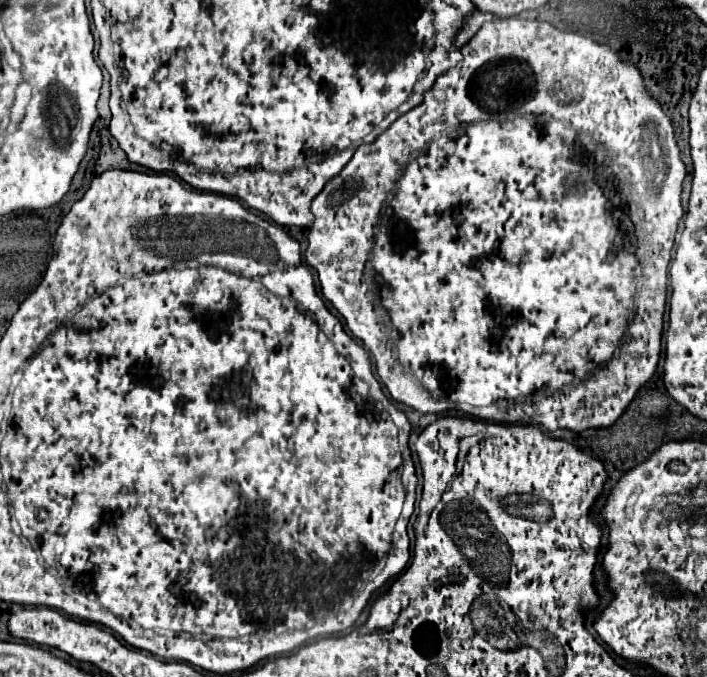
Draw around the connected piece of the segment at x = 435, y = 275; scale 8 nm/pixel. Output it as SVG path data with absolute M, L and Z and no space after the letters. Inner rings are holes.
M520 17L492 19L484 23L460 51L464 55L462 61L444 71L442 77L438 75L432 89L424 93L422 103L400 115L374 143L360 145L350 163L314 197L310 207L314 223L308 233L306 263L316 269L324 299L334 305L352 335L372 353L376 371L394 401L418 413L438 415L450 413L450 409L462 409L462 405L486 407L462 409L462 415L468 413L490 423L518 423L522 419L526 425L536 423L548 431L570 429L580 433L586 429L612 427L634 401L640 387L654 377L660 361L668 291L666 269L682 217L680 191L686 177L674 127L662 111L662 105L646 91L636 63L620 59L618 51L608 45L600 45L578 33L560 31L546 21ZM462 115L470 115L470 119L462 121ZM402 149L412 151L410 157L406 157ZM398 169L402 169L402 175L394 183ZM390 185L394 185L392 219L386 199ZM406 373L414 375L416 381L402 379Z

